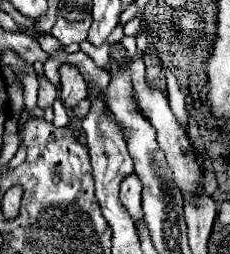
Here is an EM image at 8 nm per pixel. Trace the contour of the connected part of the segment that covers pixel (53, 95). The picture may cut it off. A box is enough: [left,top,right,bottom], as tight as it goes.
[39,78,57,110]

